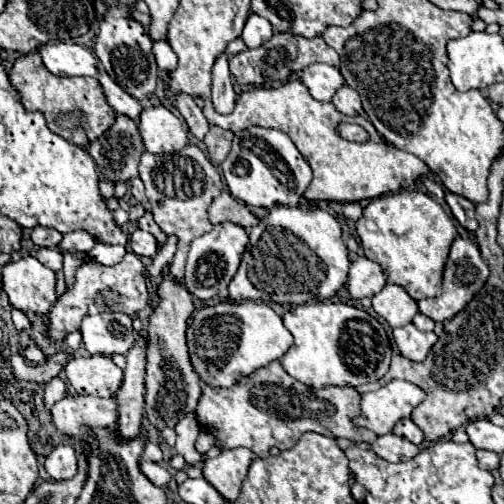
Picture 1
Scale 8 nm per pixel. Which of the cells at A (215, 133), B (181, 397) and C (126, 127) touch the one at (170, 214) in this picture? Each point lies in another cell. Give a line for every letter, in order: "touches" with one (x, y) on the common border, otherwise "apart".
A: touches (211, 161)
B: touches (172, 274)
C: touches (139, 163)

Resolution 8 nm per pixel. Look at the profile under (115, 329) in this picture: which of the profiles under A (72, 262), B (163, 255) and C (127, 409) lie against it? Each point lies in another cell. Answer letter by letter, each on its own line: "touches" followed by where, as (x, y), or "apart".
A: apart
B: apart
C: touches (132, 346)

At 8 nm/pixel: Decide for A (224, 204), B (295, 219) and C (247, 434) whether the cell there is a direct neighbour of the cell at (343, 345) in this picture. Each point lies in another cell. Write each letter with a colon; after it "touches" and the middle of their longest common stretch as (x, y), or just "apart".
A: apart
B: touches (311, 302)
C: touches (308, 385)

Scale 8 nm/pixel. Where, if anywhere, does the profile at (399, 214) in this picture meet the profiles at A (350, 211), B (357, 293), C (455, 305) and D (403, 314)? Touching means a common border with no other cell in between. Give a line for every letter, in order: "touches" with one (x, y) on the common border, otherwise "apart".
A: touches (361, 213)
B: touches (378, 265)
C: touches (442, 274)
D: touches (404, 289)

